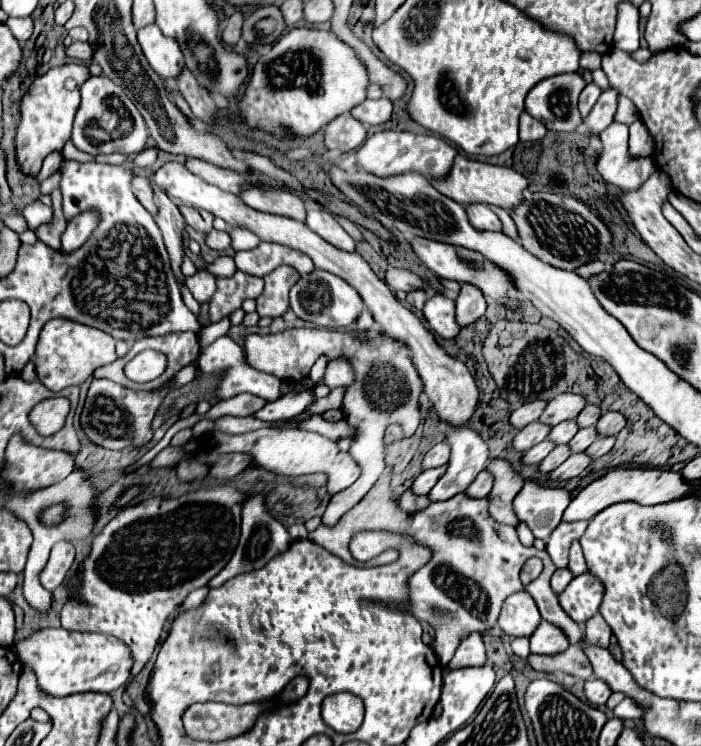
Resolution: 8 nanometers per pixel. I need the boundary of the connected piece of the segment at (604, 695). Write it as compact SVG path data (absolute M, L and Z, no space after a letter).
M590 679L584 685L584 695L592 705L604 705L608 701L610 693L612 691L608 689L608 685L604 685L604 681L600 681L600 679Z

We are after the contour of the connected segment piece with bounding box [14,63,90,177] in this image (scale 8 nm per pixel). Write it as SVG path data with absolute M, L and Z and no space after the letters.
M70 63L62 67L54 67L42 77L34 79L28 93L20 101L20 123L16 127L14 135L14 147L16 147L16 163L20 171L28 177L36 177L42 169L42 161L52 151L62 151L66 141L72 133L72 123L76 109L80 105L80 91L66 91L64 81L72 77L78 85L82 85L90 77L90 69L82 63Z

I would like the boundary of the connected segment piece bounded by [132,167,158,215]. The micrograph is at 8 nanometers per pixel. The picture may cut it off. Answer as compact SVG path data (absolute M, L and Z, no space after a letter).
M134 169L136 171L136 177L134 177L134 183L132 183L132 189L136 193L136 197L140 199L140 203L152 213L156 215L158 213L158 201L156 201L156 195L152 191L152 185L150 185L150 179L148 179L148 171L146 169Z

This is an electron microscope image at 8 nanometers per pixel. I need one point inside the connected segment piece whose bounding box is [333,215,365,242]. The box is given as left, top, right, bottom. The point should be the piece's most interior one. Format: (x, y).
(348, 226)

